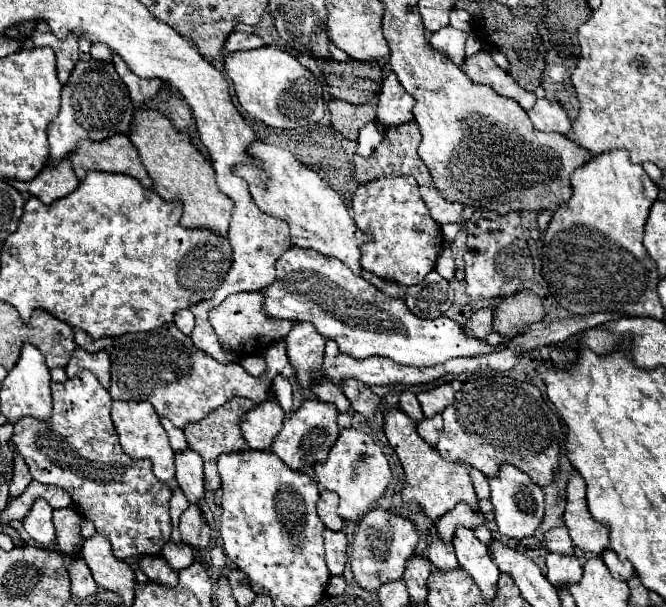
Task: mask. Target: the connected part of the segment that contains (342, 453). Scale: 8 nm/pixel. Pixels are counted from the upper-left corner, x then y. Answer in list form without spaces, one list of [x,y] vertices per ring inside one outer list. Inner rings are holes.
[[[342,429],[336,445],[330,449],[326,463],[314,465],[314,471],[318,483],[340,497],[338,513],[344,521],[358,521],[368,511],[372,511],[392,483],[392,471],[382,449],[372,441],[370,435],[356,429]]]

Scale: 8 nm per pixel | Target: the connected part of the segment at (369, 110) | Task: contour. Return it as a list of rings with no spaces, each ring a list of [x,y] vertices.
[[[332,99],[328,103],[330,111],[330,125],[344,133],[344,137],[352,137],[352,141],[358,141],[358,131],[376,121],[376,99],[372,99],[366,105],[352,105],[342,99]]]

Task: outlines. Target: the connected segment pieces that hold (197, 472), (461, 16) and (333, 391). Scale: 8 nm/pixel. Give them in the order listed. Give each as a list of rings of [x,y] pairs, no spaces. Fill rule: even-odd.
[[[188,449],[188,453],[176,455],[176,481],[188,503],[200,507],[204,501],[204,473],[202,459],[196,451]]]
[[[452,9],[450,11],[450,25],[460,29],[460,31],[470,31],[472,29],[472,17],[462,9]]]
[[[320,381],[320,385],[314,389],[314,393],[316,393],[316,397],[318,397],[320,401],[328,401],[328,403],[336,405],[336,409],[338,409],[340,413],[356,415],[356,411],[352,409],[348,397],[342,393],[342,389],[340,389],[336,383],[332,383],[332,381]]]

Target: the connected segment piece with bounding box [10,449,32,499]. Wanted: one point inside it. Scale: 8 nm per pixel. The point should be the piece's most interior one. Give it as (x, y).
(21, 478)

